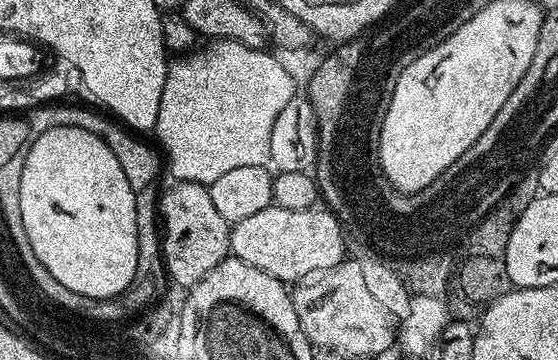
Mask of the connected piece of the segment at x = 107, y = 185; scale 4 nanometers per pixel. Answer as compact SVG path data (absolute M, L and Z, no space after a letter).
M68 125L62 127L52 127L49 131L35 135L35 137L31 139L30 156L28 158L28 169L22 170L22 186L19 189L21 192L22 223L23 227L26 228L26 234L22 238L23 241L26 243L26 246L34 250L34 256L36 256L40 261L40 266L42 267L43 273L47 275L47 277L51 279L53 283L55 283L54 281L56 281L55 285L57 287L65 286L66 288L70 288L70 292L73 296L80 295L88 299L99 300L101 298L118 298L123 295L125 288L127 288L127 286L130 285L130 283L134 280L134 276L136 275L136 269L138 268L138 220L136 219L137 191L132 190L129 181L126 180L125 173L122 172L122 167L118 162L118 157L114 156L110 148L107 147L106 143L104 143L103 139L101 138L101 135L96 132L94 132L94 134L91 134L89 130L90 129L85 127L70 127Z

